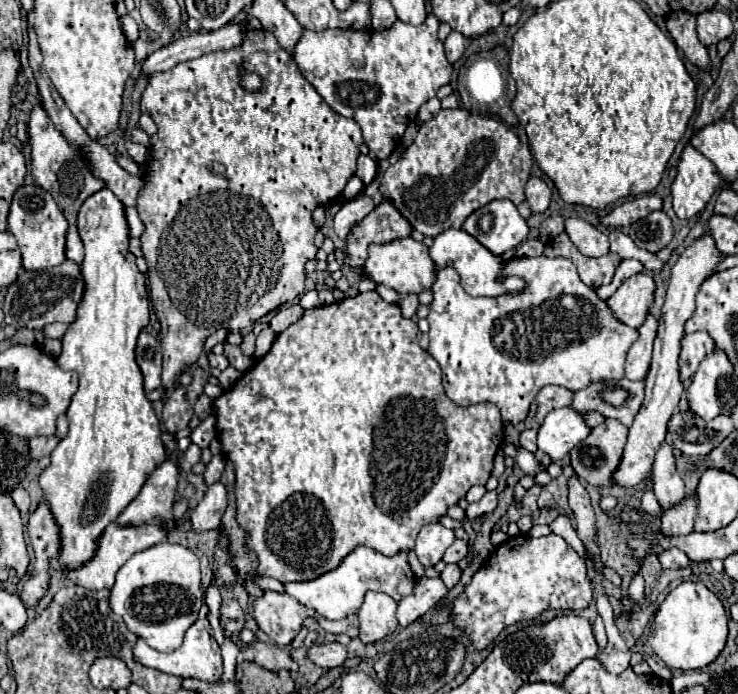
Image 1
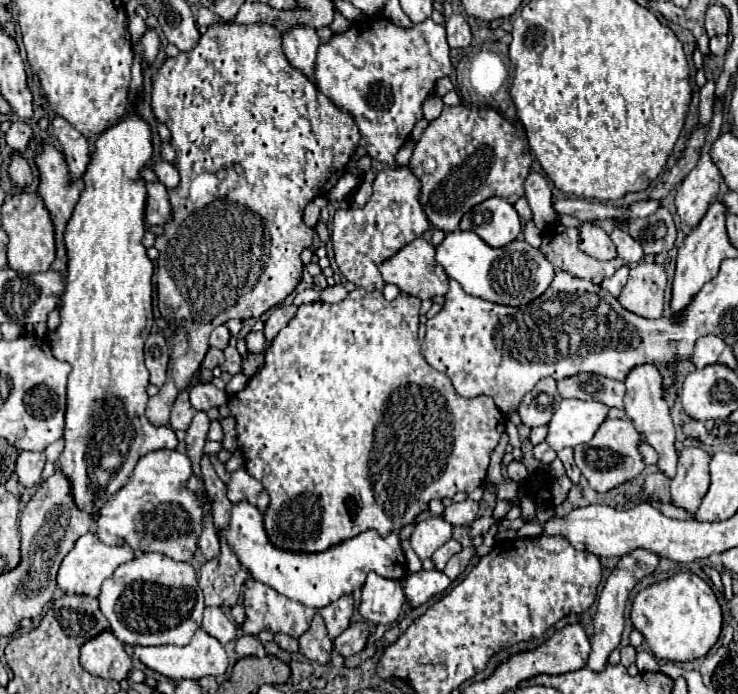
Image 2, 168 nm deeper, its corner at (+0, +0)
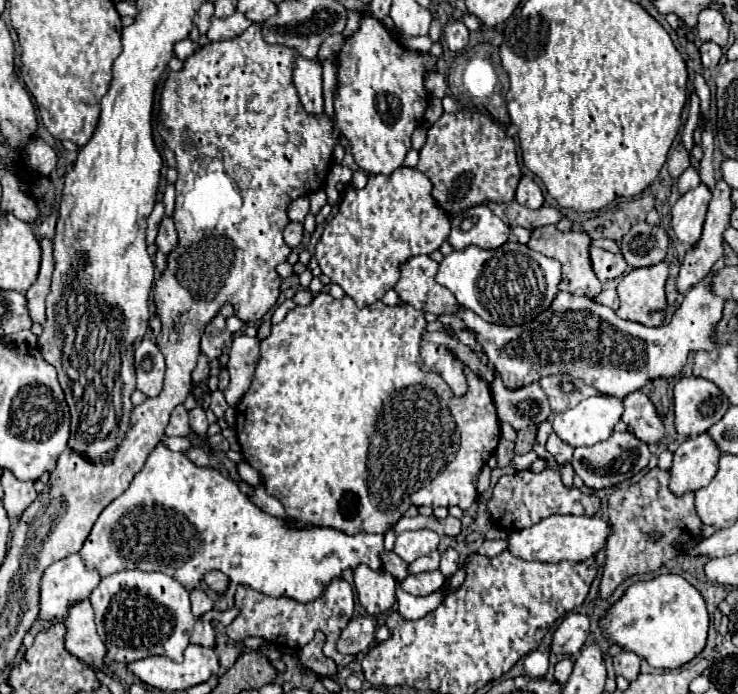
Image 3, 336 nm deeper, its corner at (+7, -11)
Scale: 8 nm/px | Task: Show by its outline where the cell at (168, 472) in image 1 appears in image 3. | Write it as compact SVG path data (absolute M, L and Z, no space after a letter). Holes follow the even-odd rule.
M162 443L148 455L144 469L132 479L130 487L116 497L94 523L80 555L88 567L96 567L102 577L122 571L162 571L182 583L186 589L194 589L206 571L218 569L230 573L234 585L244 585L260 591L268 597L288 597L298 603L312 603L322 597L324 589L346 569L368 565L372 571L382 569L382 535L344 535L342 531L308 527L308 531L292 531L284 519L276 519L260 511L238 485L210 467L196 467L184 453L168 451Z

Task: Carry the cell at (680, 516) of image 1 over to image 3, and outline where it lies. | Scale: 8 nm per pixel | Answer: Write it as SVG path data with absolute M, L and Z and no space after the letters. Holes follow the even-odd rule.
M702 433L694 439L686 439L676 451L670 469L670 491L682 497L690 491L706 487L718 471L720 451L712 439Z

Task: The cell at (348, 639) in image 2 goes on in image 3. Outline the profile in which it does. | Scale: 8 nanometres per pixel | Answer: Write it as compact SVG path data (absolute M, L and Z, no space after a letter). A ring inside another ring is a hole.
M366 615L366 617L352 619L344 627L344 631L336 643L336 649L342 655L360 655L360 653L368 651L372 639L374 639L374 633L376 633L376 617Z

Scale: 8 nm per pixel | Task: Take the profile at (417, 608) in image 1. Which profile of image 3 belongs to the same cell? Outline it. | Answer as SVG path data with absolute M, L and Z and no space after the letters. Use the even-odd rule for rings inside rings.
M428 571L428 573L420 573L420 575L410 575L400 585L410 595L426 597L426 595L442 589L444 581L446 579L444 579L444 575L440 575L440 571Z

